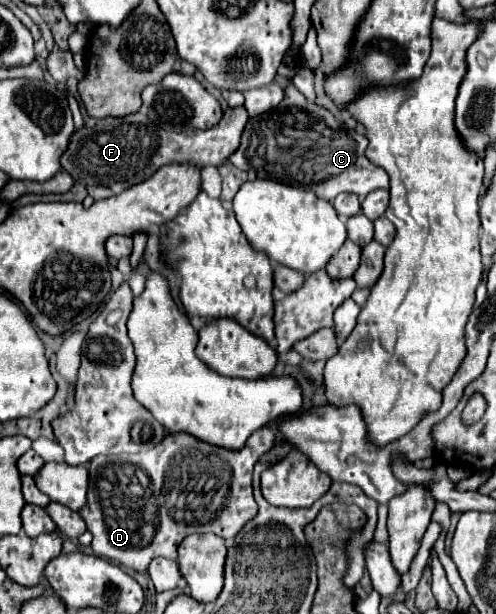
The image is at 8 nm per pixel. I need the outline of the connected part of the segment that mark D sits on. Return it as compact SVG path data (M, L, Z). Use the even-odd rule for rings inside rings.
M261 427L247 439L245 447L237 451L203 443L185 433L169 433L153 451L149 449L137 455L97 455L89 467L87 505L79 511L93 535L93 553L135 571L145 571L155 557L175 559L177 555L173 553L177 553L179 543L191 533L215 533L223 539L233 539L241 527L257 513L257 503L253 499L251 487L253 465L273 445L273 429ZM195 477L217 477L217 483L207 485L203 481L195 481Z

